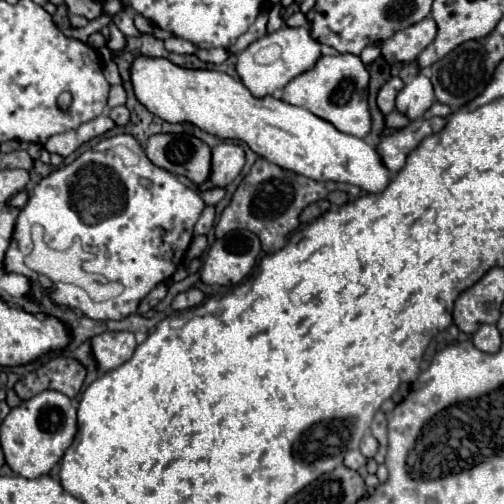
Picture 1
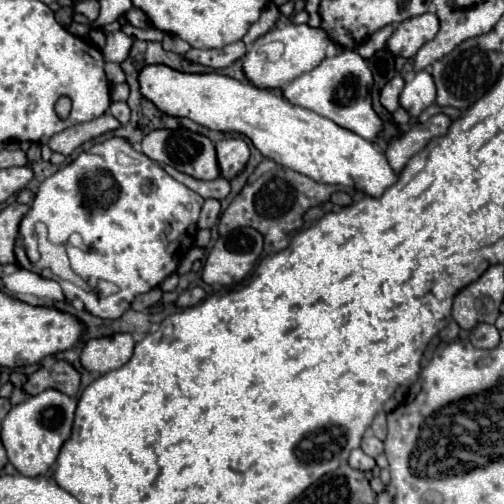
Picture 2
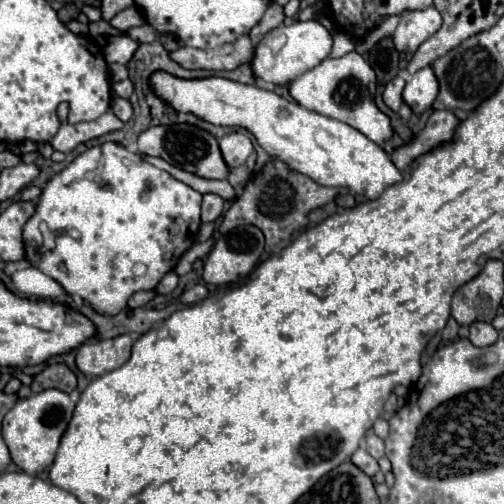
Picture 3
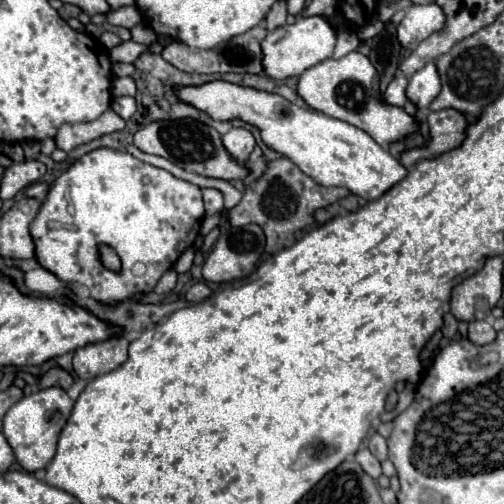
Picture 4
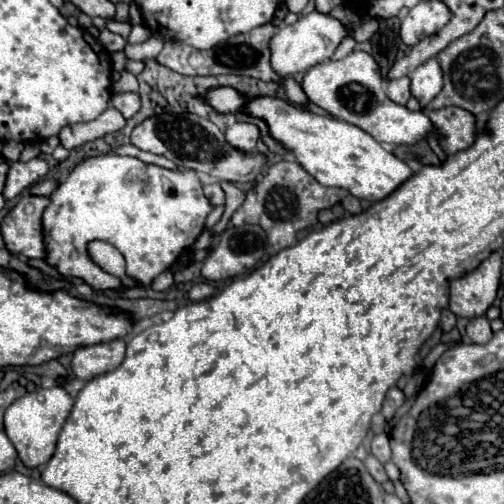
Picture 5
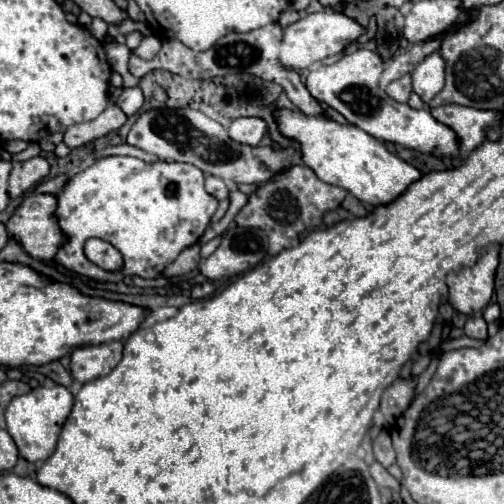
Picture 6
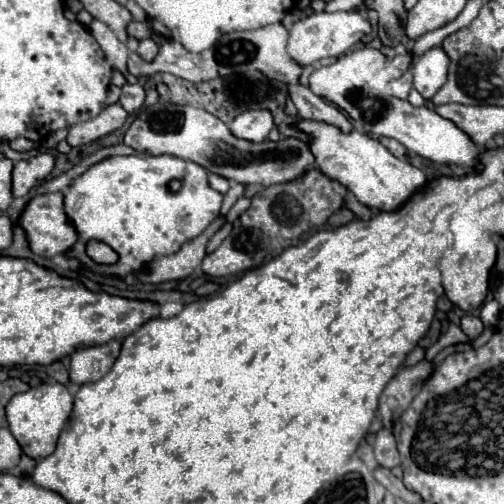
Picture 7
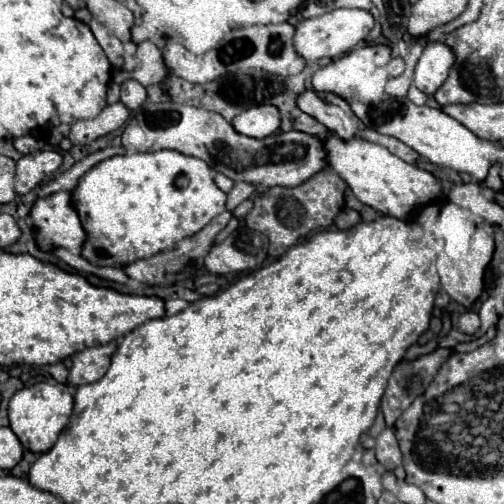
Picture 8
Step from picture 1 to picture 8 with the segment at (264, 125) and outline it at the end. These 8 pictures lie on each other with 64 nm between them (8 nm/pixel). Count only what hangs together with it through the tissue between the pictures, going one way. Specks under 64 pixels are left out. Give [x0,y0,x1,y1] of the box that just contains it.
[322,134,442,218]

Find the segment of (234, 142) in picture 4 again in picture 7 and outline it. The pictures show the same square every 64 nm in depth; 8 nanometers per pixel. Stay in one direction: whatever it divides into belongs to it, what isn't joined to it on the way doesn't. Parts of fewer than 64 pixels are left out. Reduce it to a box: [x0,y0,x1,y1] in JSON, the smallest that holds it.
[228,110,274,142]

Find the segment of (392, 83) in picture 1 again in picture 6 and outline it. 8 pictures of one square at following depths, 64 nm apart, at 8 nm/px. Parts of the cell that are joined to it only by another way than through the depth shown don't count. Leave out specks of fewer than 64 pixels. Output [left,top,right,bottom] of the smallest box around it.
[386,74,412,102]

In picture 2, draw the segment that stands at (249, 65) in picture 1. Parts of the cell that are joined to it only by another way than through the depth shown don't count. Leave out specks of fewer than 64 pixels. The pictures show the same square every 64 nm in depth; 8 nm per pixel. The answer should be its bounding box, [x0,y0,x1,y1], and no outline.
[242,24,330,90]

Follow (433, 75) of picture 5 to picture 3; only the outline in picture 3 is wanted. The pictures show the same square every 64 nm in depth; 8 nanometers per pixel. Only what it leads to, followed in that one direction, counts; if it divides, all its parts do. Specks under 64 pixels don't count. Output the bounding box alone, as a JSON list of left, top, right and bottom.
[402,66,438,114]

